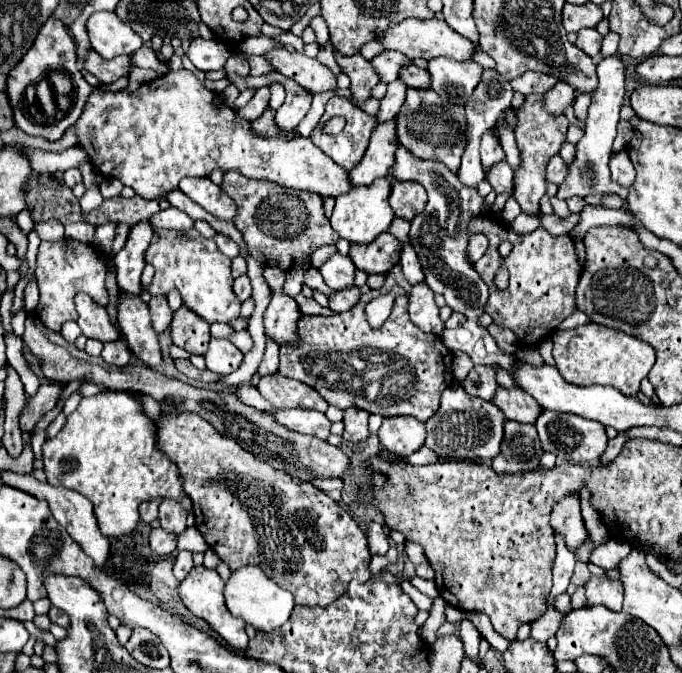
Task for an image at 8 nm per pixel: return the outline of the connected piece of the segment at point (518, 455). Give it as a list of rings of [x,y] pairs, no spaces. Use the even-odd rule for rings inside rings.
[[[505,421],[505,433],[501,441],[501,451],[491,463],[499,473],[519,473],[539,467],[543,447],[535,433],[535,425]]]

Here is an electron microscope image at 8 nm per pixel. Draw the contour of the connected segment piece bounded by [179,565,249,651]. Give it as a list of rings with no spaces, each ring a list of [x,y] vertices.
[[[199,565],[199,567],[195,567],[195,569],[181,581],[181,585],[179,585],[179,597],[181,597],[183,605],[185,605],[193,615],[205,619],[205,621],[211,625],[211,629],[213,629],[219,637],[223,637],[233,649],[243,651],[243,649],[247,647],[247,641],[249,641],[249,637],[247,637],[247,633],[245,633],[245,621],[239,619],[239,617],[233,617],[233,615],[229,613],[229,609],[225,607],[223,585],[225,585],[225,583],[223,583],[223,579],[215,573],[215,569],[205,569],[203,565]]]

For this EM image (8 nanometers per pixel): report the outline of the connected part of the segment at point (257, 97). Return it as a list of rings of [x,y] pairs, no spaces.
[[[269,87],[257,89],[257,93],[253,95],[253,99],[251,99],[245,107],[239,109],[239,115],[241,115],[243,119],[247,119],[247,121],[255,121],[255,119],[267,109],[267,105],[269,105],[269,95],[271,95]]]

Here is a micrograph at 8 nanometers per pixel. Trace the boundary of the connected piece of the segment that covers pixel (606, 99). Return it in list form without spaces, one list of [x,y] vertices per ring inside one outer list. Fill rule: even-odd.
[[[615,55],[605,57],[597,65],[597,77],[599,77],[599,85],[597,85],[597,93],[595,91],[591,93],[591,105],[589,105],[589,113],[585,119],[583,137],[575,145],[575,159],[567,165],[569,167],[567,177],[559,185],[557,199],[563,199],[563,201],[571,199],[571,197],[585,199],[587,195],[619,195],[621,199],[627,197],[627,189],[613,183],[611,173],[607,169],[607,161],[611,157],[611,145],[613,145],[613,139],[617,133],[619,109],[621,109],[623,97],[625,97],[625,65]]]

